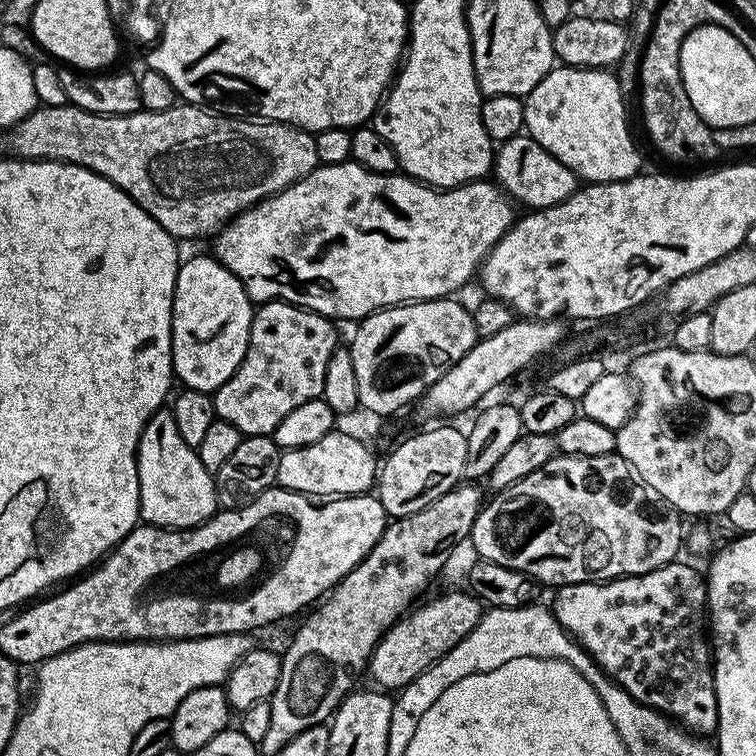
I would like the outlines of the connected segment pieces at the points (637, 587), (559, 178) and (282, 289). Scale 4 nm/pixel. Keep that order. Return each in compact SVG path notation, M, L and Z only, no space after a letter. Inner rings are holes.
M673 562L665 568L641 576L621 576L619 580L594 584L566 584L555 589L556 601L550 611L565 632L588 653L611 683L626 690L629 701L654 708L678 722L679 727L704 738L716 731L718 698L712 673L714 661L706 635L708 585L688 564Z
M527 134L505 140L495 149L494 180L517 205L525 204L528 210L554 206L570 198L570 194L574 194L578 187L575 174L562 166L554 154L542 150L542 146L538 146L538 142L534 142L534 138Z
M349 158L345 164L320 164L310 174L306 174L298 182L288 188L267 196L244 212L237 214L229 220L214 237L216 249L214 255L220 263L225 264L229 270L242 282L248 299L253 302L267 302L270 300L285 300L288 304L297 304L310 312L320 316L327 316L333 321L353 320L359 322L365 316L380 311L382 308L395 308L397 304L419 302L421 300L438 300L451 297L467 282L477 275L478 269L488 256L489 250L497 244L514 223L512 216L514 204L511 199L495 183L487 179L474 180L470 184L461 184L459 188L445 188L443 190L426 184L411 176L403 174L378 174L371 172Z

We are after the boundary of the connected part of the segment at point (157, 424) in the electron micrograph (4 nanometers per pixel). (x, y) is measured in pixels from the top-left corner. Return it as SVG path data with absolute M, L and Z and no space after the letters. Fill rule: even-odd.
M161 410L155 412L148 419L148 424L140 434L140 447L136 450L136 469L140 483L140 520L153 528L197 528L205 524L210 517L216 515L216 482L213 473L202 466L200 454L197 449L190 447L178 434L178 426L174 422L171 411Z

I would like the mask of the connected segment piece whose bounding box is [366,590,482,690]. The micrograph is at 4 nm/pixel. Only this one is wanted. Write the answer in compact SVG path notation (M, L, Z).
M471 591L448 592L445 596L436 596L424 605L413 607L400 617L385 632L366 665L367 675L372 675L373 685L384 690L403 690L419 680L436 661L442 659L451 648L478 626L482 615L481 601Z

